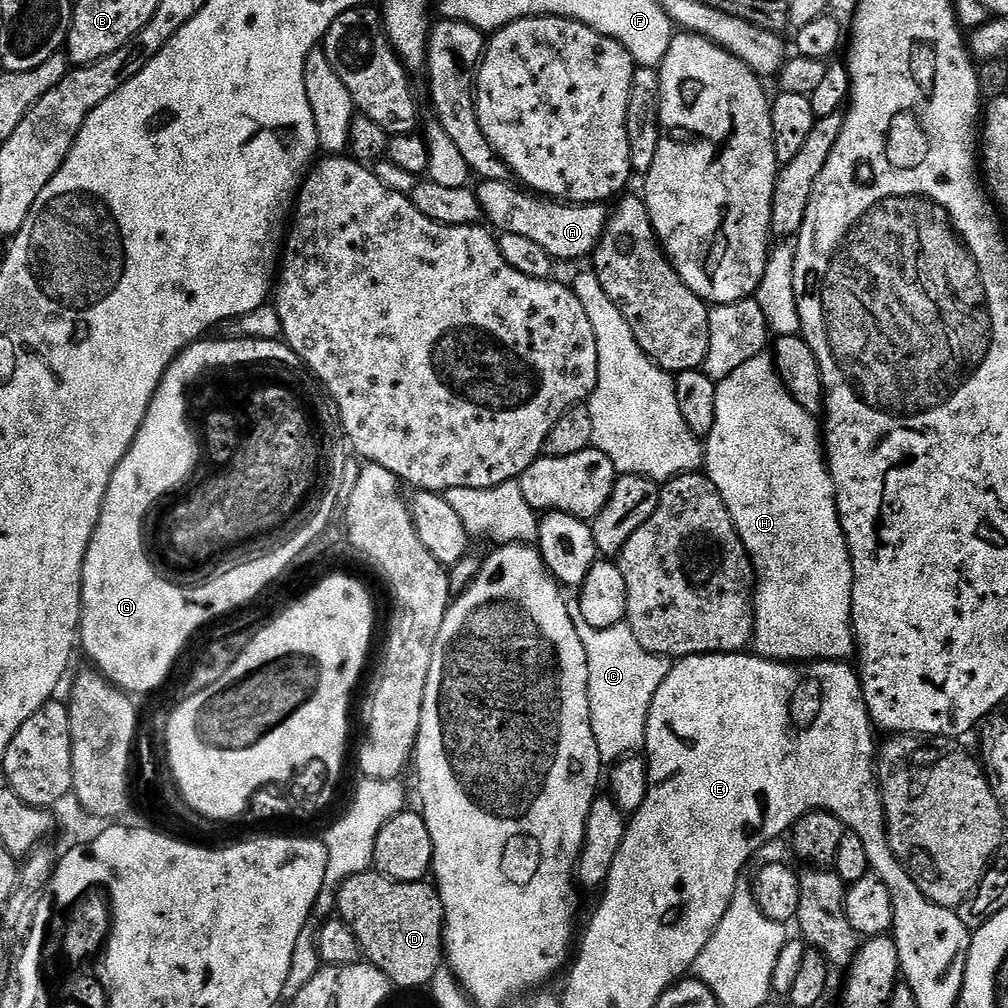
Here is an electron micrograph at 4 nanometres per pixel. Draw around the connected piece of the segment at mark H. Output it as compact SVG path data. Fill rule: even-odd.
M767 351L759 352L750 362L738 366L734 374L719 381L716 385L716 397L714 398L714 426L706 438L704 450L704 468L710 482L722 494L722 502L726 502L726 510L736 527L736 533L742 538L746 546L748 556L752 559L752 567L756 570L756 587L754 589L754 611L756 625L752 631L751 647L755 655L762 656L766 660L779 660L781 662L815 662L818 660L849 659L856 650L856 632L852 628L852 591L854 590L854 570L850 550L846 542L846 534L842 530L840 511L836 505L836 483L832 477L832 471L828 468L826 449L822 439L822 428L817 417L811 416L786 390L782 378L776 369L776 361Z

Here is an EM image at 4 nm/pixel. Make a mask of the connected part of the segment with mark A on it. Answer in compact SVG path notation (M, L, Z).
M480 180L477 185L474 191L483 219L489 220L487 223L497 233L519 234L521 238L530 238L530 242L538 242L538 246L550 253L556 262L584 260L587 256L589 259L599 246L608 225L610 212L604 204L561 202L525 190L507 180Z

